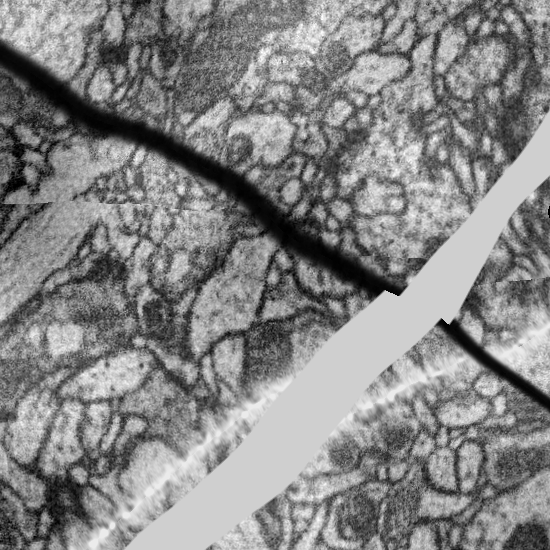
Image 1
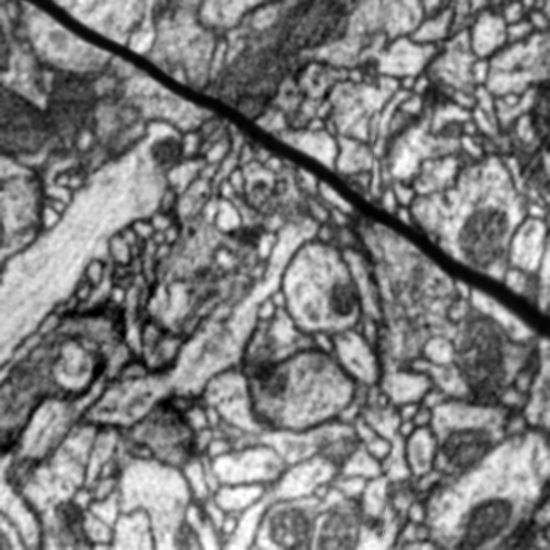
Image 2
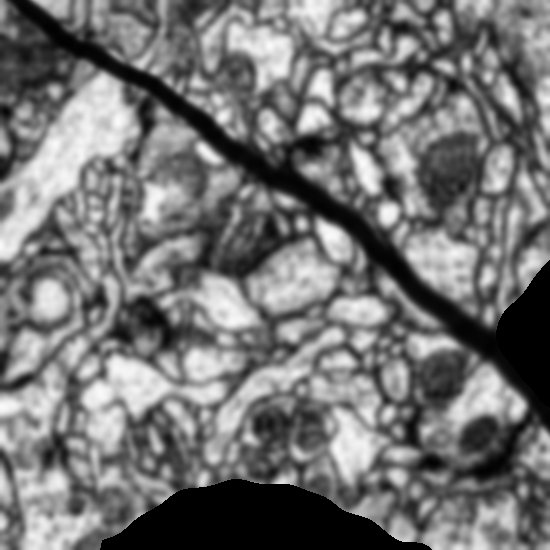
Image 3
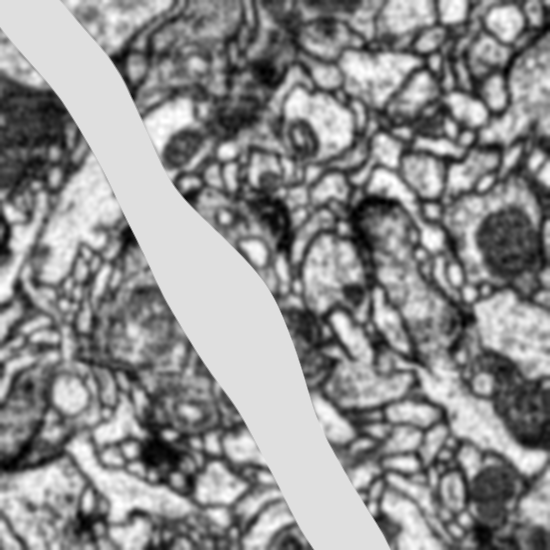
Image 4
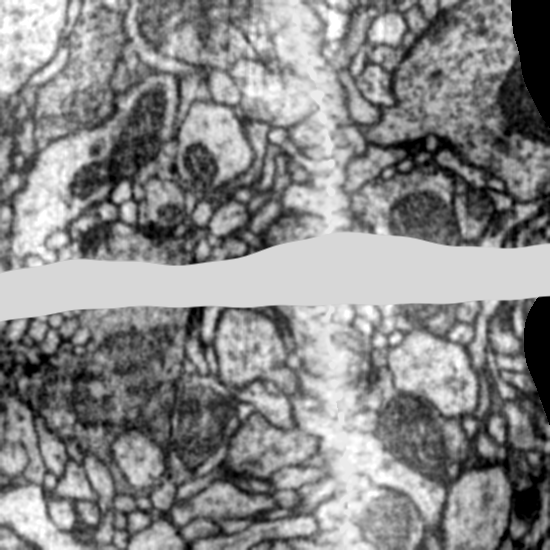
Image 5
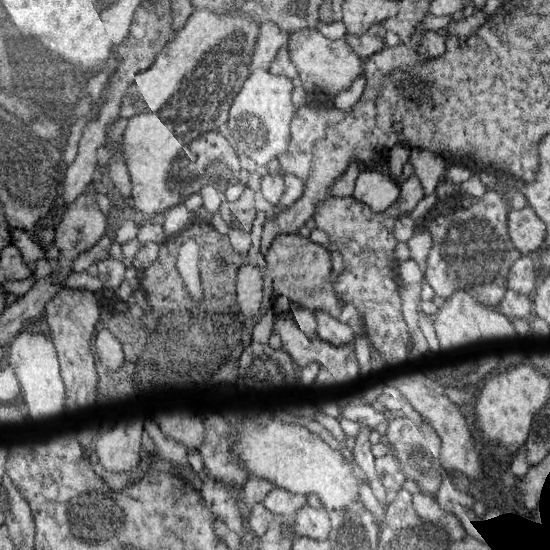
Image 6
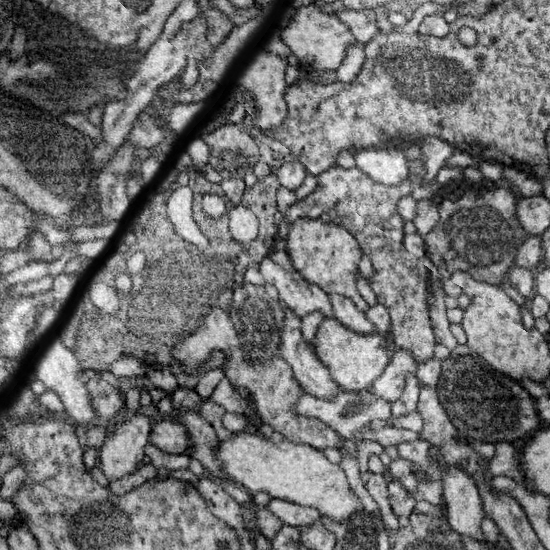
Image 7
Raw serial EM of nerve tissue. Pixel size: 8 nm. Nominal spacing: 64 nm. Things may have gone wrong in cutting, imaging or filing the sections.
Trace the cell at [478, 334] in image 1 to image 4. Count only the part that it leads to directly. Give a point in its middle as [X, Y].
[455, 270]

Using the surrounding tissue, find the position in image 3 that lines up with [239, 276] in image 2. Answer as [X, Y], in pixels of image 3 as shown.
[219, 168]

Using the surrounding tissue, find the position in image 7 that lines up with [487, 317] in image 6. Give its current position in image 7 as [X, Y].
[489, 293]

